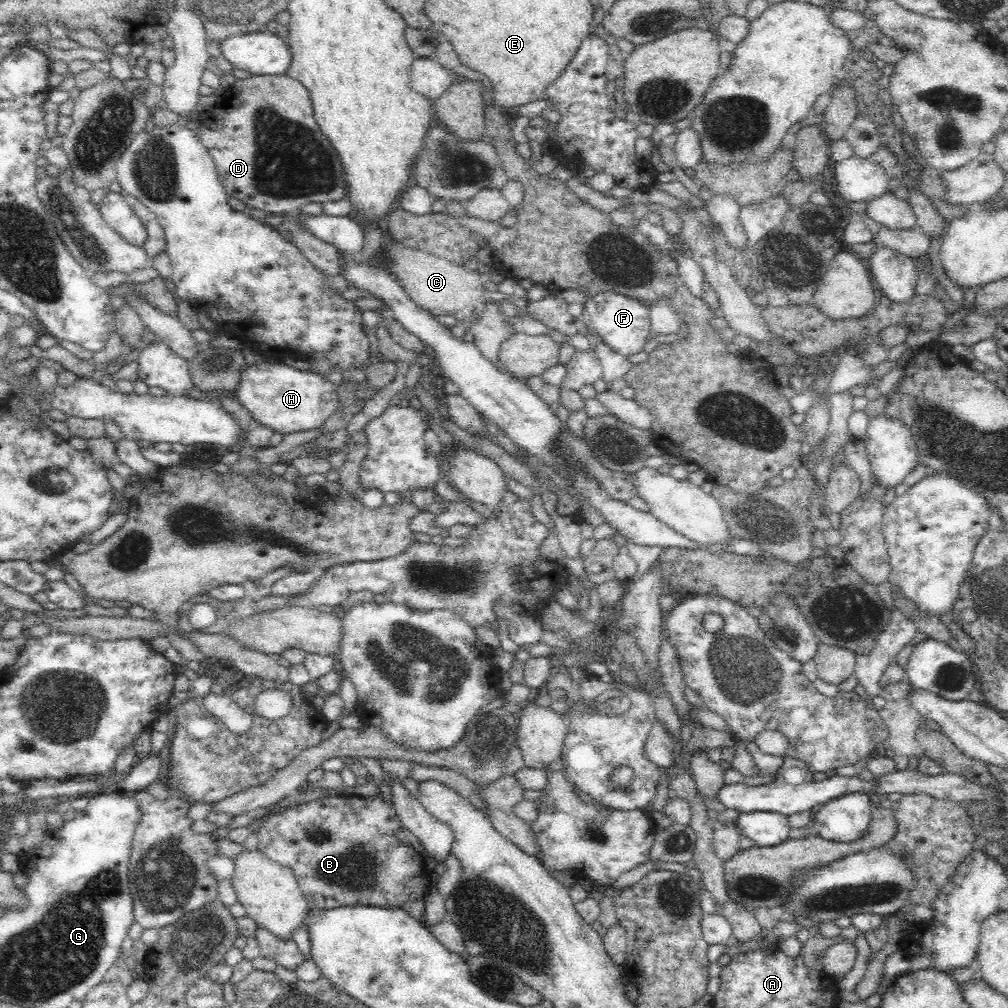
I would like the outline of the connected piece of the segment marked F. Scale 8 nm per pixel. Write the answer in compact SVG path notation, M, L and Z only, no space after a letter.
M600 292L588 298L584 303L582 321L588 331L610 346L622 356L632 356L644 351L645 344L652 337L648 306L642 301L614 292Z

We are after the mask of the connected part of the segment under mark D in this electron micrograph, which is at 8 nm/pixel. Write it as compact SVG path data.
M286 73L277 75L252 75L249 77L236 79L226 92L218 97L218 107L209 111L200 111L193 116L196 122L196 128L192 128L192 132L199 138L201 145L208 151L209 156L214 161L214 168L220 184L224 187L226 195L230 199L242 202L249 211L262 210L265 213L289 215L299 211L299 208L310 203L325 203L327 201L338 201L342 198L346 199L346 189L344 189L343 172L341 172L341 164L339 164L339 156L335 148L330 144L327 136L320 130L315 116L313 115L313 102L309 90L297 80L294 80Z

